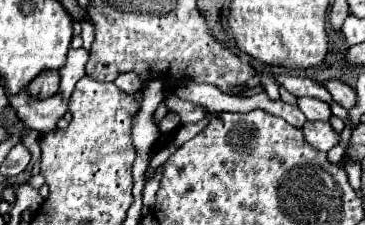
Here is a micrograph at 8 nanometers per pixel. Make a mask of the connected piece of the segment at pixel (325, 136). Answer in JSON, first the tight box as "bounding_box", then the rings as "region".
{"bounding_box":[303,122,341,152],"region":[[[305,122],[303,134],[307,142],[321,152],[329,152],[341,140],[341,134],[335,132],[329,122]]]}

